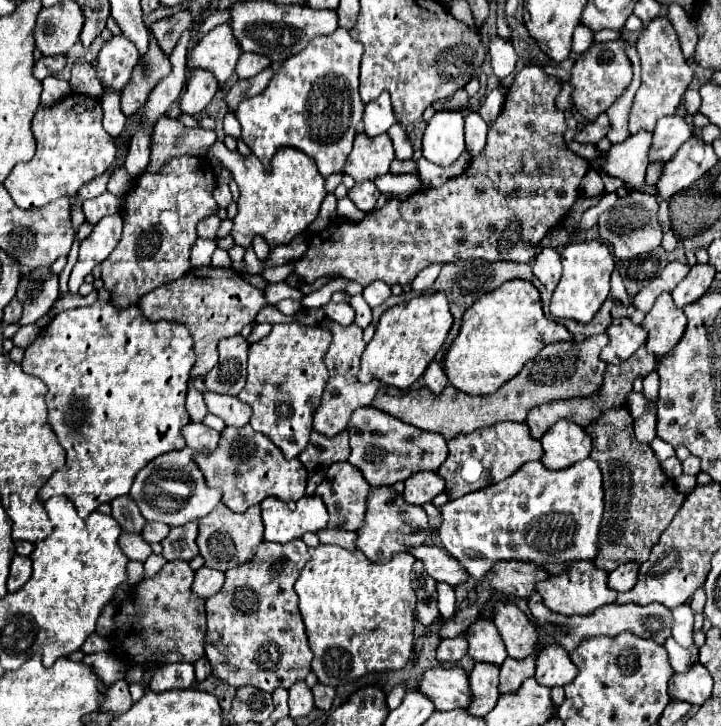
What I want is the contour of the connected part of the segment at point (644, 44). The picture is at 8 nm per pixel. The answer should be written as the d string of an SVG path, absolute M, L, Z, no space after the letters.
M654 18L640 32L636 50L642 62L642 86L634 96L634 104L630 112L630 134L636 134L640 130L652 132L660 118L674 114L692 80L692 68L688 66L682 54L676 30L668 18Z

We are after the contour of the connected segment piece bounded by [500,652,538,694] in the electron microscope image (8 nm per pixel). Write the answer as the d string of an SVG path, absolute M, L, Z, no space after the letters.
M530 654L530 658L526 660L514 660L514 658L506 658L502 668L500 668L500 694L508 694L518 690L518 686L534 676L534 662L536 662L536 654Z

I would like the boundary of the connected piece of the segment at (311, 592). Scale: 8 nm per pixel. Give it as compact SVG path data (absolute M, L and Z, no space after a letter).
M320 544L308 550L310 560L296 580L296 592L300 596L300 612L306 624L310 648L314 652L312 670L318 682L340 686L350 684L368 672L400 670L408 664L408 656L414 646L414 620L416 620L416 592L412 590L412 554L396 554L386 564L370 562L360 550L344 550L340 546Z

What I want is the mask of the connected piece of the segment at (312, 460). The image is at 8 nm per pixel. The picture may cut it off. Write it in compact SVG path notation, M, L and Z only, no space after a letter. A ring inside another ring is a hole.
M346 430L334 438L326 438L318 432L312 432L306 450L298 456L310 474L306 494L312 496L316 486L326 478L328 468L334 462L348 460L348 456L350 456L350 446L348 446L348 432Z

